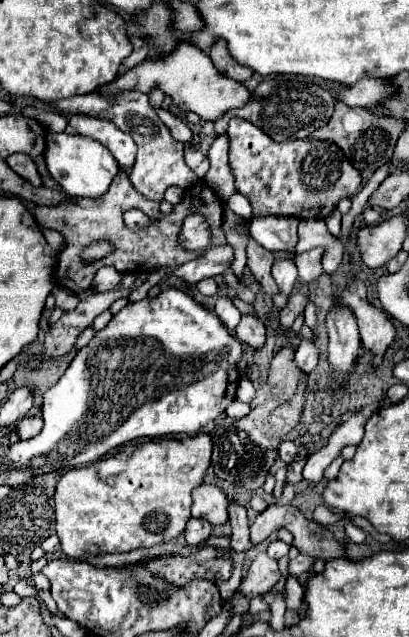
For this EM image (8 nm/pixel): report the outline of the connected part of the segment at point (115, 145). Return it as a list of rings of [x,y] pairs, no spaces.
[[[72,115],[70,125],[72,125],[72,129],[76,129],[76,133],[92,137],[92,139],[100,141],[104,147],[108,147],[110,153],[120,163],[120,169],[132,167],[132,161],[136,157],[136,143],[132,141],[132,137],[128,133],[124,133],[116,125],[112,125],[112,121],[88,117],[88,115]]]

